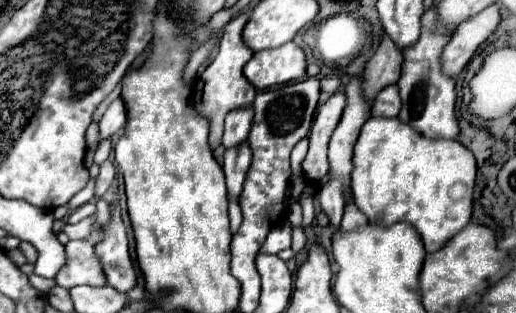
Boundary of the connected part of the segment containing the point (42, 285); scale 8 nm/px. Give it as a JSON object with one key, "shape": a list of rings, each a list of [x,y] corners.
{"shape":[[[31,274],[31,276],[29,276],[29,282],[31,282],[33,288],[37,288],[39,292],[45,292],[45,294],[57,286],[55,280],[45,280],[45,278],[39,278],[37,274]]]}

